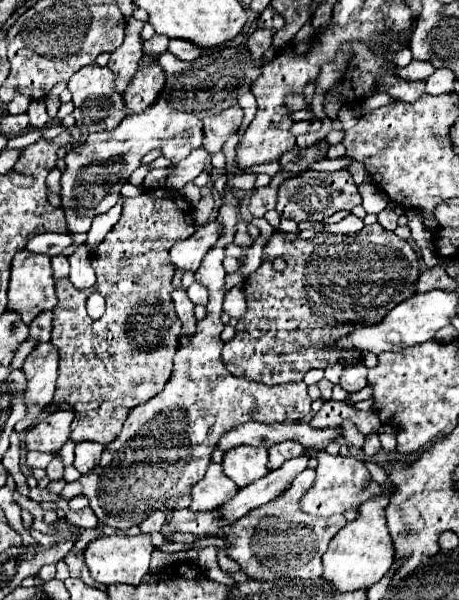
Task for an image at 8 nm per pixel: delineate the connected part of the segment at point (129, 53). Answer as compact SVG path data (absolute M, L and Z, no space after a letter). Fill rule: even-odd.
M129 19L127 31L125 31L125 41L121 47L117 47L111 53L111 59L107 63L107 67L117 75L117 79L115 79L115 91L117 93L125 91L127 83L131 81L131 75L139 67L139 59L143 57L143 53L141 53L141 45L143 45L141 29L143 29L143 23Z

